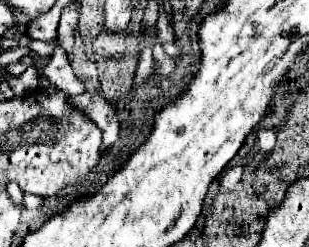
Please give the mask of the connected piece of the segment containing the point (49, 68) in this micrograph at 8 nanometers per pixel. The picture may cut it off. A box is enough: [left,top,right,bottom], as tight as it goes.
[39,42,85,96]

